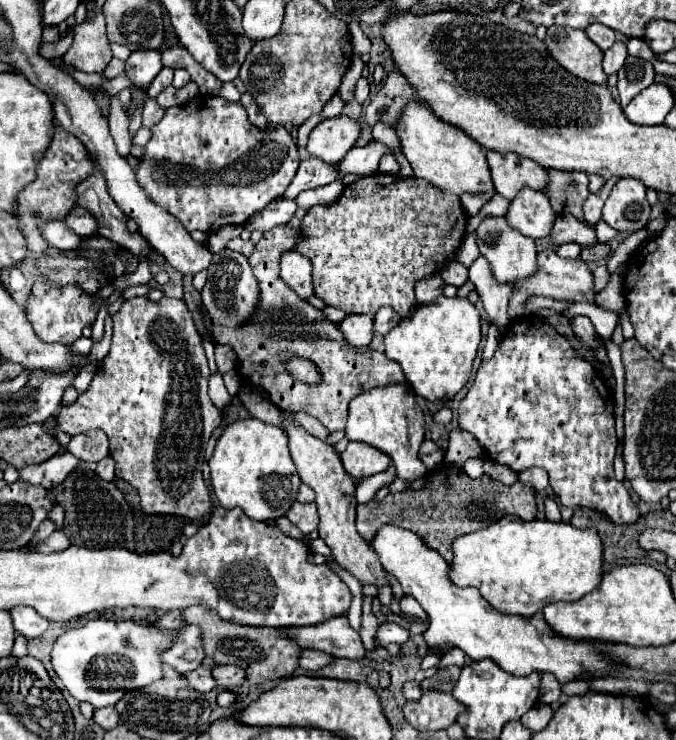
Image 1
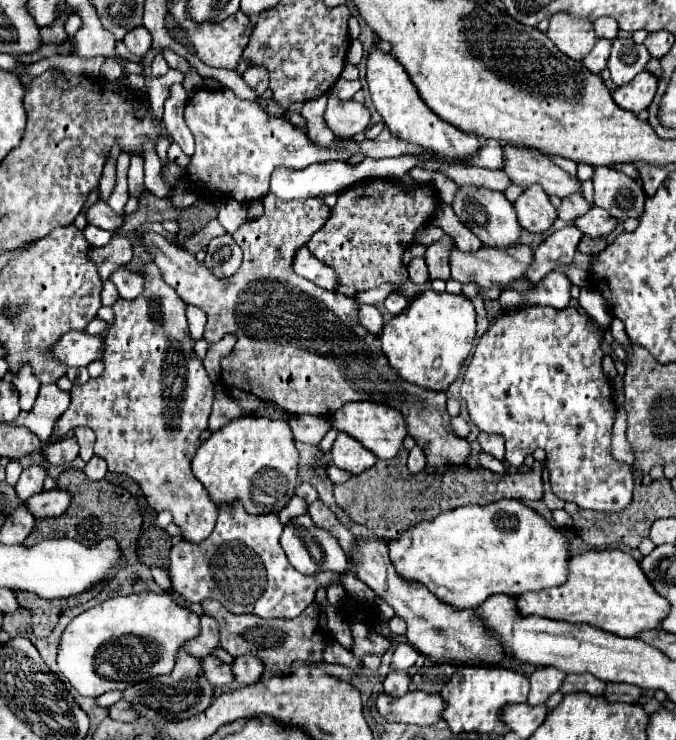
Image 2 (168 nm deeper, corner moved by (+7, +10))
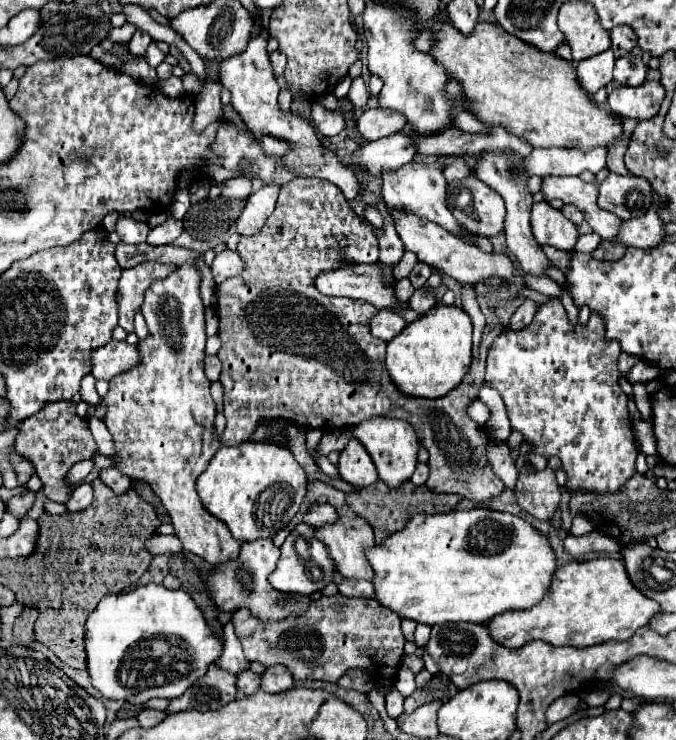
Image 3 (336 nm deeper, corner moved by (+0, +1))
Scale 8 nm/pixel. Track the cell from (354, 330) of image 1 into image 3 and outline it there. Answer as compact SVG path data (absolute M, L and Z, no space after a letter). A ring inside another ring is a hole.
M380 310L376 314L376 318L370 322L370 330L376 338L382 338L382 340L392 340L398 332L402 332L402 328L406 326L404 318L392 310Z

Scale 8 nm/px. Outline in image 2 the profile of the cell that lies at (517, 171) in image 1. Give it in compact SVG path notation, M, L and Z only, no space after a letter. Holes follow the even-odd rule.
M505 145L503 149L507 149L507 169L503 171L515 185L529 187L533 183L539 183L547 195L557 195L561 199L573 193L583 195L579 179L565 173L539 151L517 149L509 145Z

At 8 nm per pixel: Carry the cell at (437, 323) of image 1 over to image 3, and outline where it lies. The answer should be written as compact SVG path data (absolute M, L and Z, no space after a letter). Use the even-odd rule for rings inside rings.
M438 304L418 320L410 322L388 342L386 368L394 384L410 396L438 398L454 390L472 362L472 320L458 306Z

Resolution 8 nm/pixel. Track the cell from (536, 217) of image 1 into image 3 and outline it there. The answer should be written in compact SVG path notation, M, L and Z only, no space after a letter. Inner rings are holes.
M536 202L530 218L532 234L540 246L554 246L558 250L572 250L578 240L576 226L548 202Z

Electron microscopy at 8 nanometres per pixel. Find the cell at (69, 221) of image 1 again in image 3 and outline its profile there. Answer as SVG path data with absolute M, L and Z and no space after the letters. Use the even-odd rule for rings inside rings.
M118 218L114 232L120 236L120 240L124 244L140 244L146 242L146 236L150 232L150 226L146 222L138 222L134 218Z

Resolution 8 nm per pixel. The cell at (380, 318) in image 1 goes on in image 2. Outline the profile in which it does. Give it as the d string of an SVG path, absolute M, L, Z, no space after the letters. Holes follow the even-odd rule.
M391 293L387 299L385 299L385 307L393 313L393 315L397 315L397 313L401 313L405 307L407 307L407 297L403 295L403 293Z

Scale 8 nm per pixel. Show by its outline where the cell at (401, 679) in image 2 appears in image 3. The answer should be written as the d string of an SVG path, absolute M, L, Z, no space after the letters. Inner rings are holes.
M392 688L388 694L386 694L386 712L390 718L398 718L404 710L402 710L402 704L404 704L404 696Z

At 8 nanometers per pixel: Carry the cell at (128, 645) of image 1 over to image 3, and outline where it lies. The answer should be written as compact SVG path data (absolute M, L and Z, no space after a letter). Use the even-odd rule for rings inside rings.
M158 584L138 586L128 594L114 594L100 600L86 620L86 670L96 692L106 700L142 704L150 698L178 698L206 668L220 656L222 644L206 624L202 612L184 590L168 590Z

